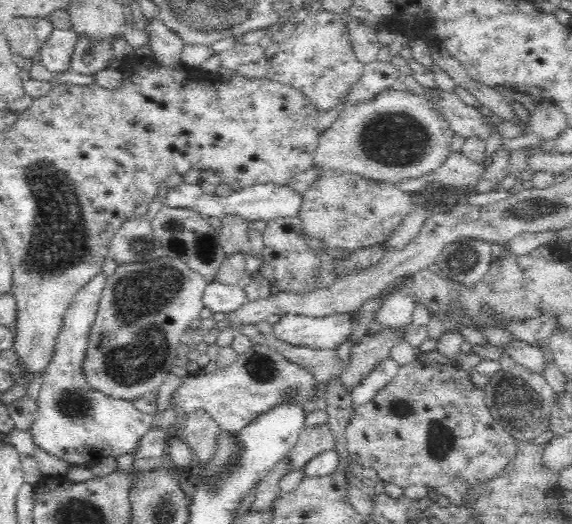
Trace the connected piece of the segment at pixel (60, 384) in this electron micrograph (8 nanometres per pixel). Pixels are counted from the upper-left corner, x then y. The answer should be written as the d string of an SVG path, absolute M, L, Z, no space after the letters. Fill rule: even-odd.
M97 274L75 296L66 311L56 348L43 373L43 385L38 397L37 416L28 431L36 447L73 466L90 466L102 458L133 456L144 435L152 429L155 416L136 410L132 401L114 399L87 388L82 378L82 364L88 348L88 332L94 322L100 296L107 277Z

